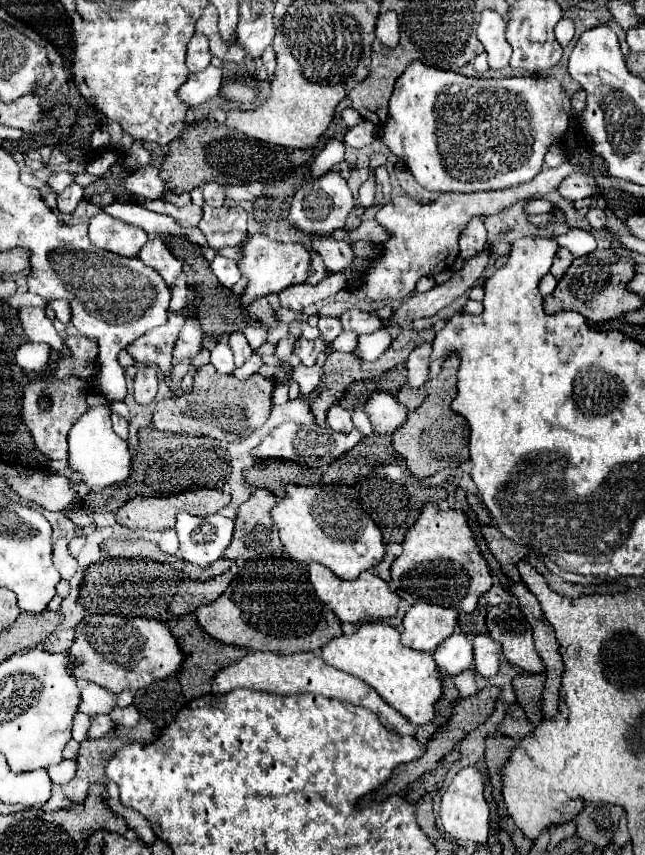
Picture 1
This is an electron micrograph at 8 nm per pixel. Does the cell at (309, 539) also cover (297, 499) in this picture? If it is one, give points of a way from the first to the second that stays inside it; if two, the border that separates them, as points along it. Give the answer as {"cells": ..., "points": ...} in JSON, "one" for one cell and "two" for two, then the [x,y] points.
{"cells":"one","points":[[305,519]]}

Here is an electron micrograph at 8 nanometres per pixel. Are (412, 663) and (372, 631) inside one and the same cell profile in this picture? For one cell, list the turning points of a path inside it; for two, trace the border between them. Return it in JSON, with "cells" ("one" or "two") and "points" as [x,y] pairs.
{"cells":"one","points":[[389,659],[380,639]]}

